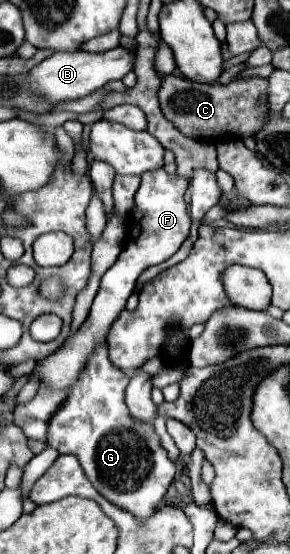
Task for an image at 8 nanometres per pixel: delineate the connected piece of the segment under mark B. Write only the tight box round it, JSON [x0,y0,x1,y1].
[18,47,136,101]

